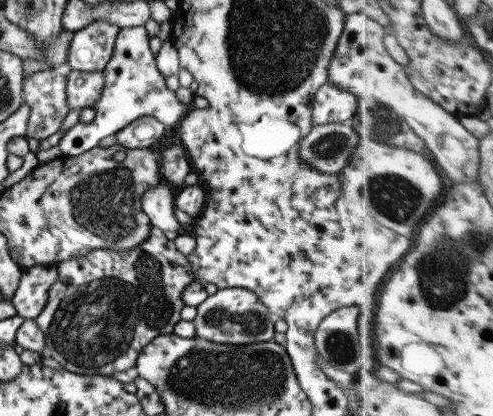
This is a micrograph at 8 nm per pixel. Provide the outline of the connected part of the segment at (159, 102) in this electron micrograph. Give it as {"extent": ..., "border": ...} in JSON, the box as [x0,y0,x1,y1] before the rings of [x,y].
{"extent":[57,25,194,156],"border":[[[145,25],[122,28],[117,33],[112,57],[103,71],[105,86],[93,106],[95,118],[89,123],[77,123],[63,135],[57,143],[63,155],[79,156],[100,145],[105,138],[112,138],[116,132],[142,116],[152,116],[168,128],[173,128],[194,108],[192,102],[180,102],[175,91],[165,86],[166,78],[157,70],[156,54],[149,49],[149,39]]]}

